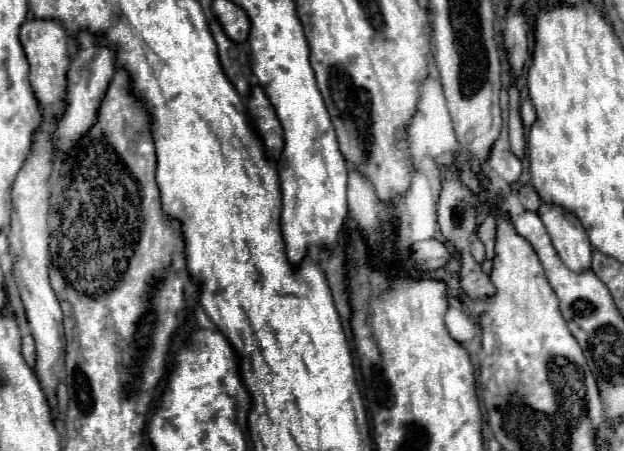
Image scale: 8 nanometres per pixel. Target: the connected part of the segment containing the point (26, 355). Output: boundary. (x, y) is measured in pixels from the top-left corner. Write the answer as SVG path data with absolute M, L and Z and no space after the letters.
M29 333L23 335L23 341L21 341L21 353L23 353L23 359L27 361L27 365L35 365L35 343L33 343L33 337Z

